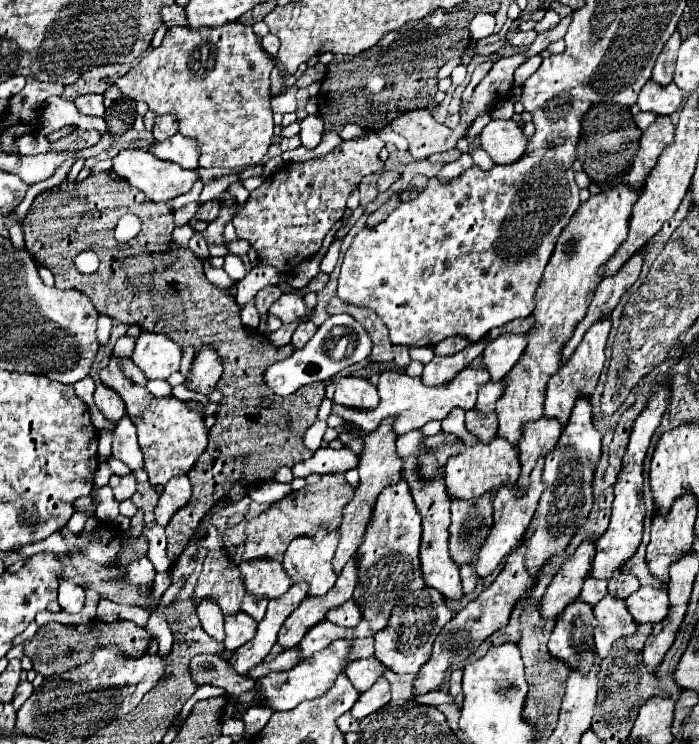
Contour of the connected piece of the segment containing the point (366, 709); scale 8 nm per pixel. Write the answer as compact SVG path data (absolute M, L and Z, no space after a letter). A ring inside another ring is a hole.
M381 676L381 678L377 678L377 682L375 682L367 692L363 692L363 694L357 698L357 702L355 702L355 706L349 710L349 714L351 714L355 720L361 720L361 718L369 716L371 712L383 708L389 700L391 700L389 682Z

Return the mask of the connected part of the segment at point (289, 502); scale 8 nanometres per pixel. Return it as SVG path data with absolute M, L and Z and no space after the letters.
M341 472L335 474L321 474L319 482L307 484L301 490L295 490L281 500L273 502L269 510L261 512L259 516L245 522L245 552L243 558L273 558L283 562L287 544L301 534L311 534L319 540L319 536L325 536L331 528L337 528L341 524L341 510L347 500L353 496L353 486L345 480Z

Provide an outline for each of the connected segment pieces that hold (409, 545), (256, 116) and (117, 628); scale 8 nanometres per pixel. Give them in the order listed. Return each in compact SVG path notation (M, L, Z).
M401 478L399 482L385 486L377 496L373 514L367 522L367 530L363 542L357 550L359 562L359 588L353 594L353 600L363 610L363 618L355 628L339 628L327 620L311 626L303 640L299 642L301 662L309 660L315 652L327 648L333 640L339 638L365 638L373 636L381 628L387 626L387 618L391 608L397 604L405 592L413 592L423 588L423 576L419 576L419 532L421 532L421 514L413 502L411 490L407 482Z
M237 20L199 32L173 26L161 46L149 50L115 86L127 98L145 102L159 116L177 116L179 132L201 144L201 168L223 166L235 170L257 166L271 146L269 74L273 66L273 58L261 48L253 28Z
M93 620L93 626L87 626L87 624L65 626L65 624L49 622L49 624L41 626L31 640L23 642L23 650L25 650L25 656L31 658L35 672L39 672L43 676L51 676L55 672L65 672L67 668L87 662L87 656L95 646L103 646L103 644L121 646L121 650L125 654L139 656L139 654L147 652L149 640L151 640L151 636L143 628L135 626L131 620L117 620L113 624Z

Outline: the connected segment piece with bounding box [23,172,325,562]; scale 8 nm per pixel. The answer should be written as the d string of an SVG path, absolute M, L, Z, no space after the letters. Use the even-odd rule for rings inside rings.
M109 172L91 174L91 194L87 194L87 196L85 196L85 180L81 180L81 206L77 206L77 184L75 184L75 228L73 228L73 220L71 220L71 186L67 186L67 200L65 200L65 188L63 188L63 208L59 208L59 186L57 186L57 190L41 192L33 200L27 216L23 218L25 248L37 260L37 264L41 264L53 272L55 288L81 290L83 294L89 296L89 300L93 302L93 306L99 314L105 314L105 316L109 316L117 322L129 324L129 326L135 324L147 332L159 332L159 334L165 334L167 338L171 336L171 340L179 346L193 346L195 354L203 346L209 346L219 354L219 358L223 362L223 374L215 386L219 392L223 392L223 398L215 412L215 426L209 430L209 446L199 456L199 460L195 462L191 472L187 474L191 480L191 486L193 486L193 494L191 494L189 502L183 508L179 508L173 514L171 522L165 526L167 556L175 562L179 558L179 552L183 552L183 548L187 546L187 540L195 534L199 520L229 492L229 488L237 480L245 480L247 484L253 484L259 480L271 480L273 474L281 466L291 468L293 464L305 462L307 458L313 456L313 452L307 450L301 440L303 440L305 428L309 428L317 420L319 404L325 398L325 386L305 386L287 398L279 398L273 392L267 392L267 388L263 384L263 368L267 364L273 364L275 360L287 358L295 348L291 348L291 344L277 348L267 340L265 334L259 334L259 332L251 334L241 324L241 308L237 306L235 298L229 292L219 290L207 282L205 272L203 272L203 260L197 258L191 250L181 250L177 262L173 266L165 266L159 258L159 252L171 240L173 228L175 228L173 212L167 204L151 204L147 198L143 198L143 194L139 190L131 188L125 180L113 180ZM127 212L137 214L143 220L143 228L131 242L119 244L113 238L113 228L115 228L117 220ZM85 250L93 250L101 258L99 270L95 270L93 274L81 274L75 268L75 258ZM263 400L271 400L271 406L261 406Z

